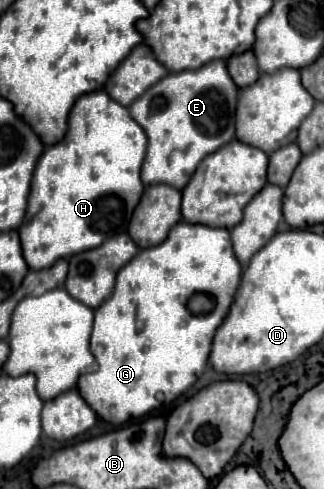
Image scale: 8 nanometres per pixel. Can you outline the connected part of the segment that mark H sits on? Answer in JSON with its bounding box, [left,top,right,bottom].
[20,91,146,269]

